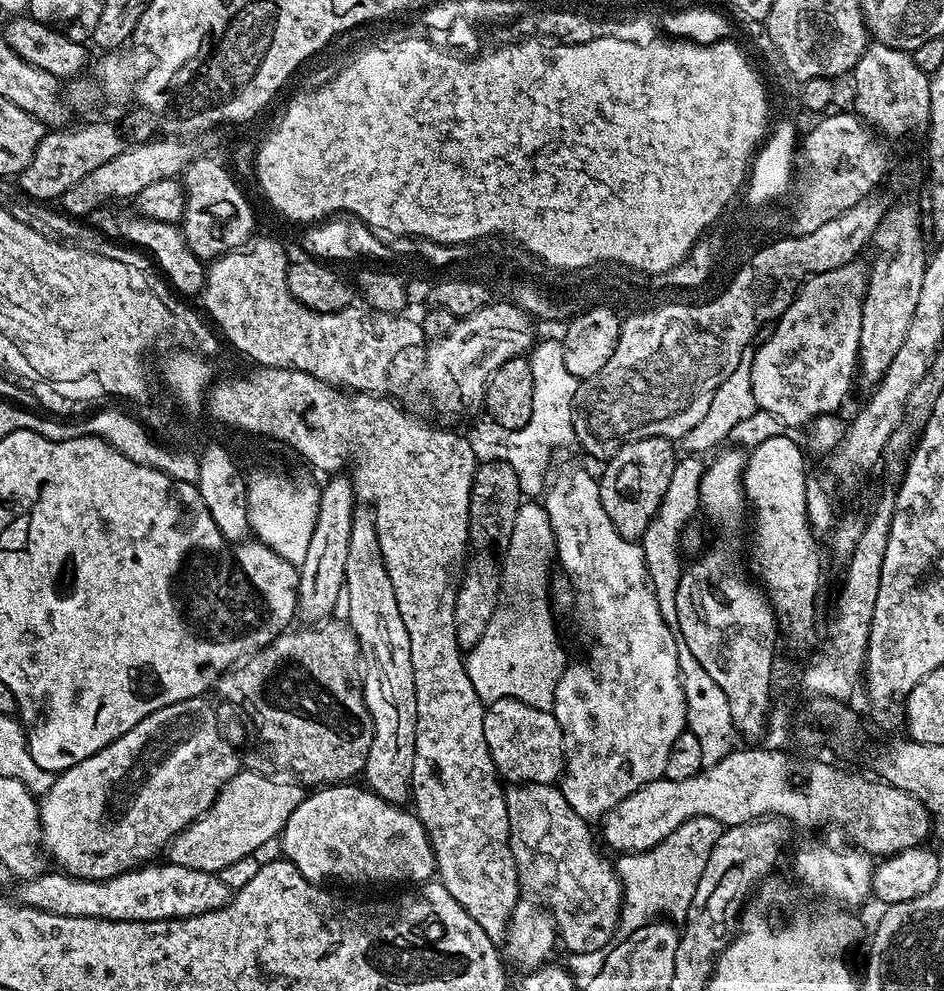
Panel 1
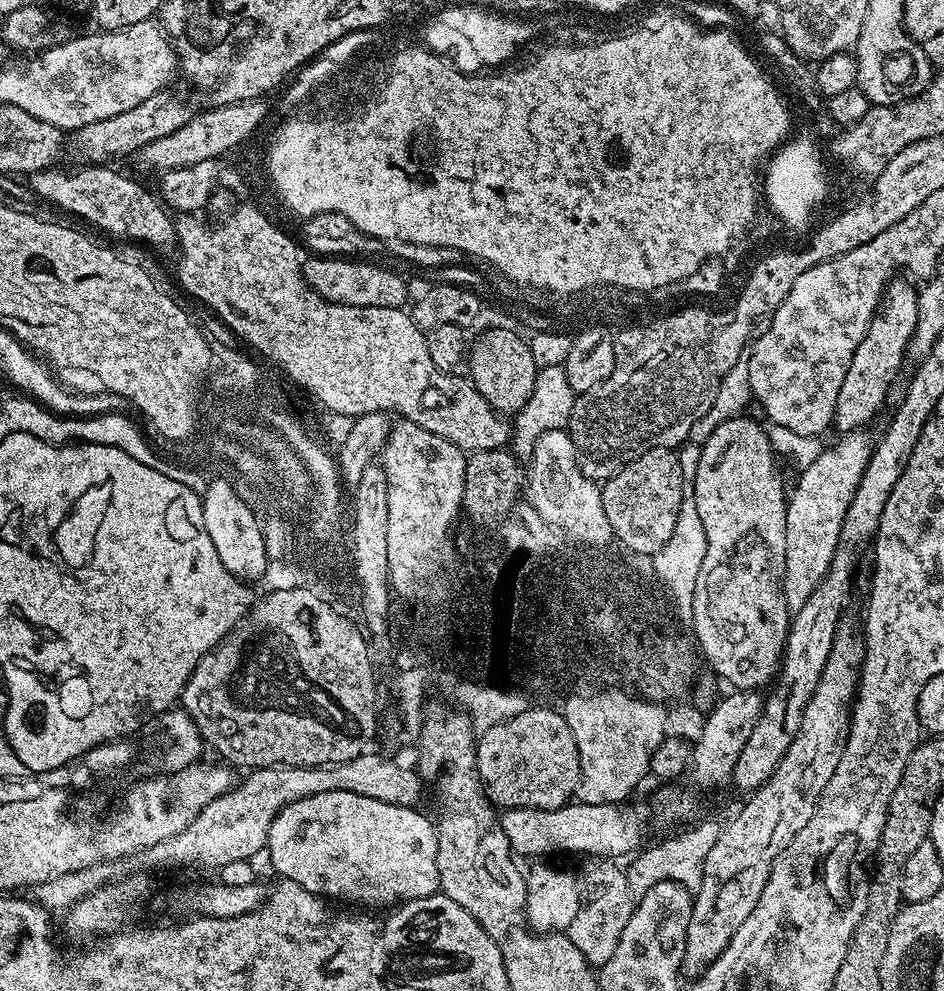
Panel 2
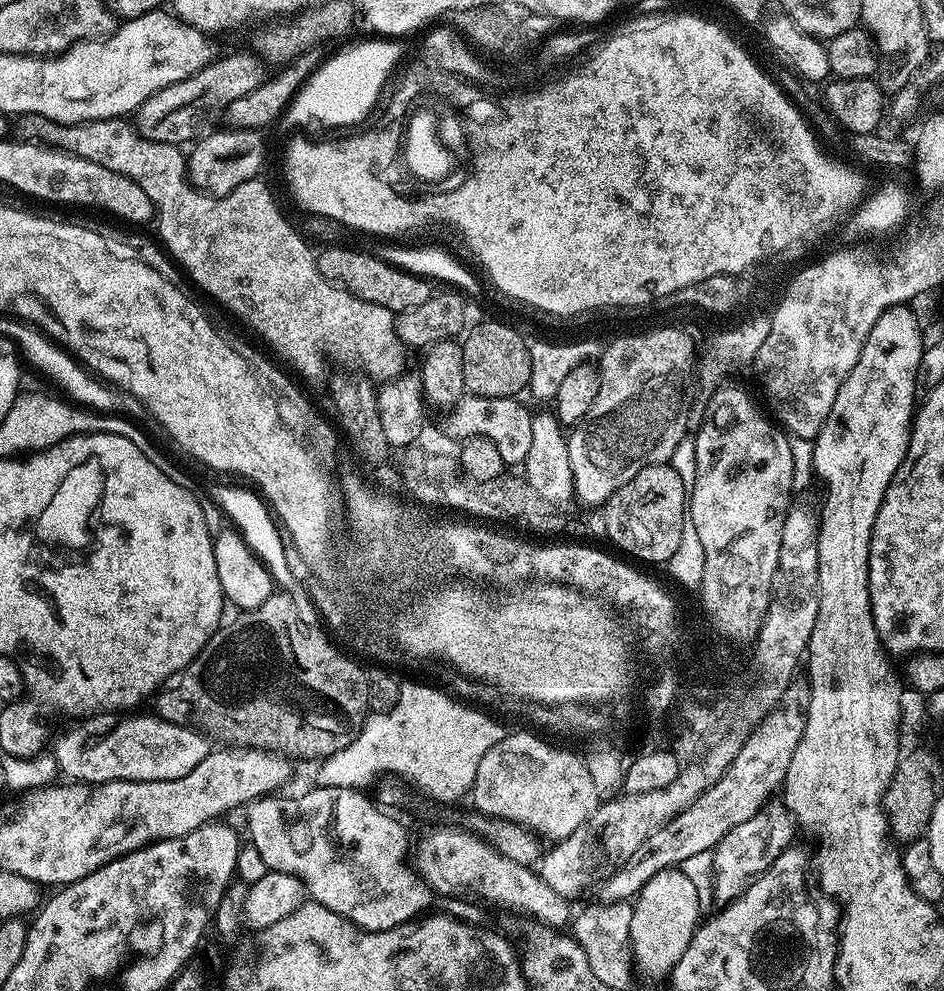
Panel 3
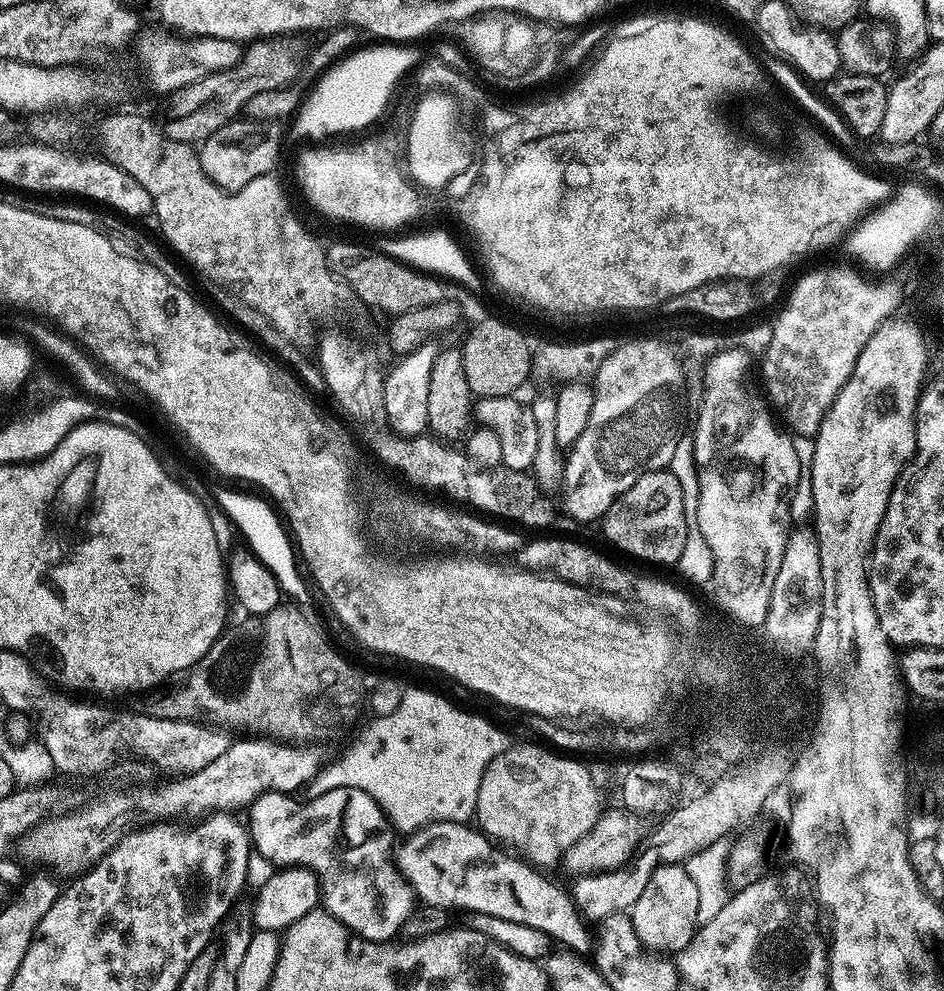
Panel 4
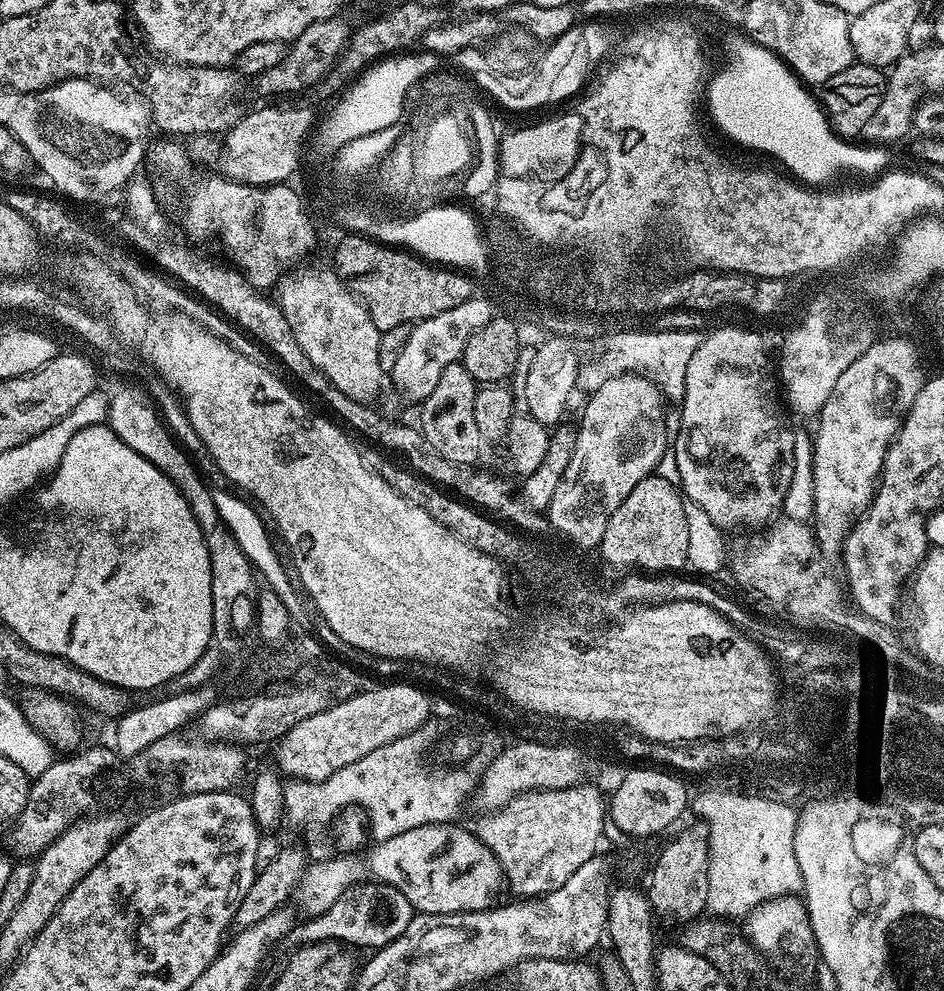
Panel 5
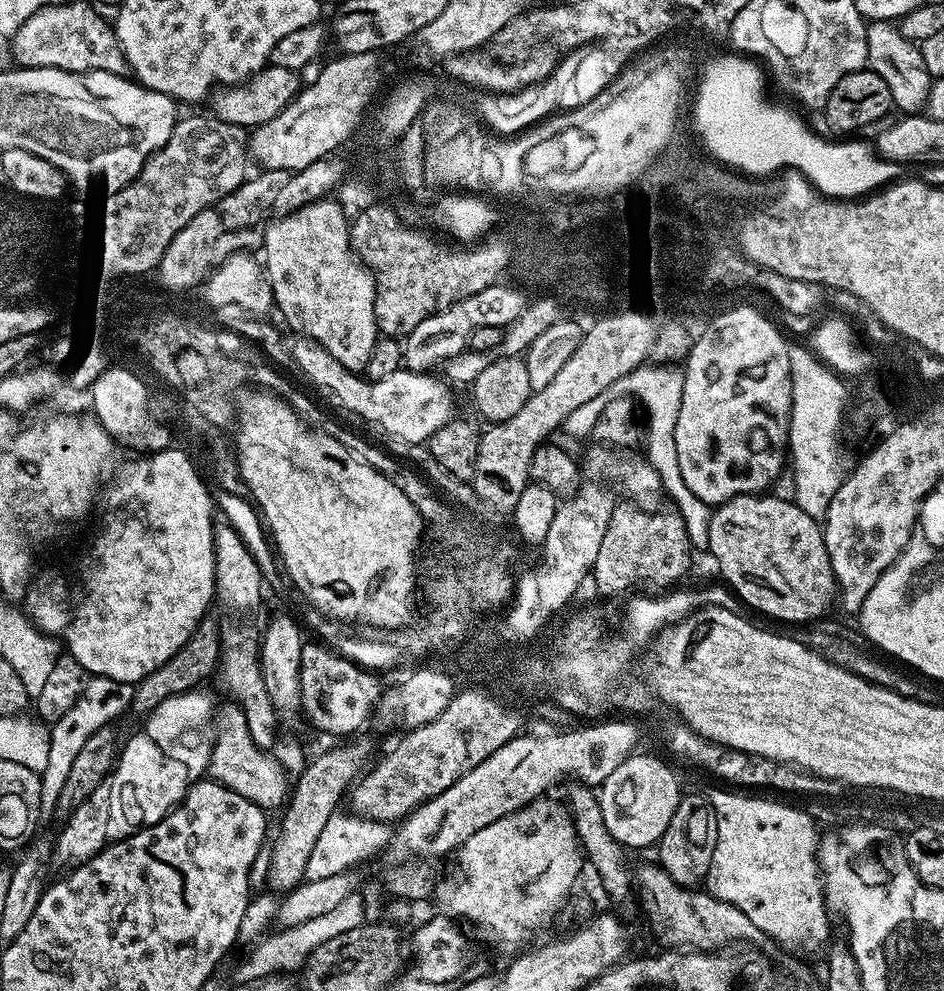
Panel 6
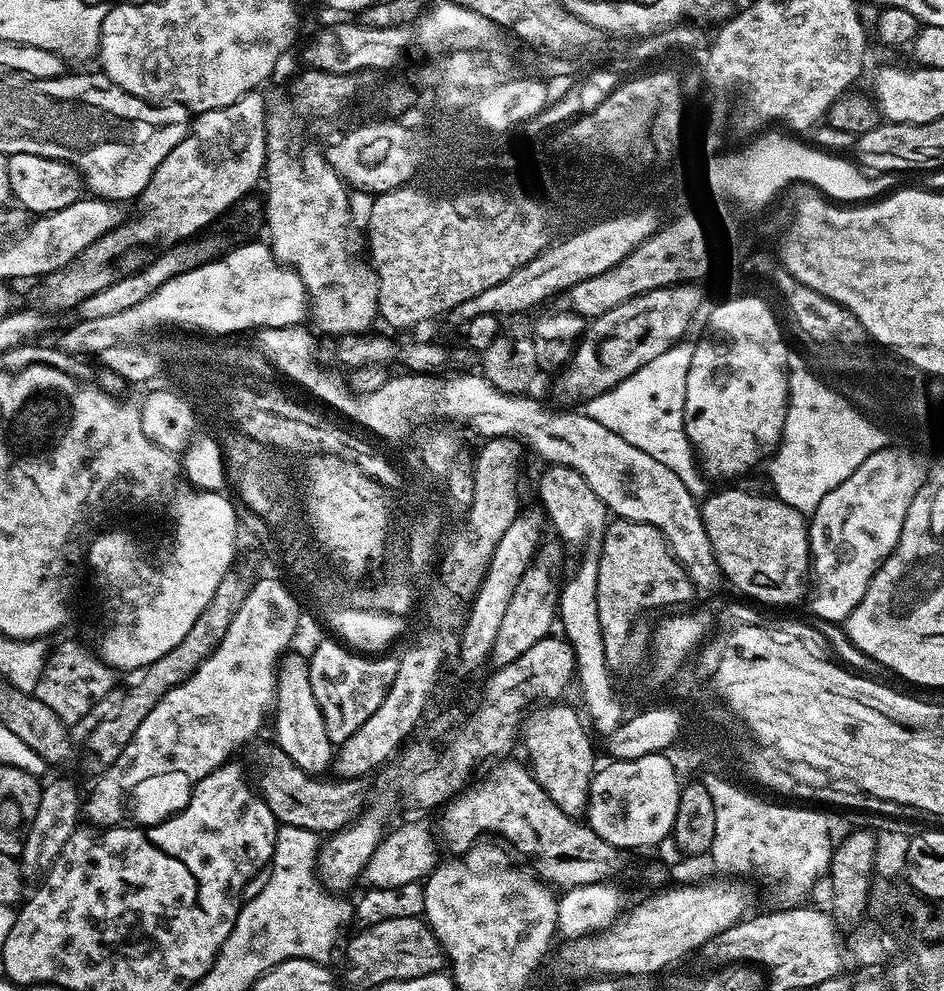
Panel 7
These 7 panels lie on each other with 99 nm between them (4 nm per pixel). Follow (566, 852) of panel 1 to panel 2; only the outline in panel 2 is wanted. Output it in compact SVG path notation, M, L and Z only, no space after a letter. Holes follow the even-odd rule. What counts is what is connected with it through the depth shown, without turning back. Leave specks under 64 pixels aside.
M600 862L592 872L592 893L587 893L581 903L577 916L570 922L566 934L578 950L588 960L589 965L603 966L618 950L618 938L622 938L622 930L626 930L626 922L630 922L630 914L636 908L636 900L630 890L627 871L623 867L615 868L615 863Z

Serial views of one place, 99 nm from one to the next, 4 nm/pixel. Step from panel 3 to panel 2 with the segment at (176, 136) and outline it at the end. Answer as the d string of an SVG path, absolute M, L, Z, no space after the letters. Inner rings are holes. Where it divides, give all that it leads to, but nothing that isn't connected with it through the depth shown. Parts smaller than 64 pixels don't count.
M172 90L150 94L146 102L138 102L131 110L123 114L114 114L114 118L102 118L102 122L90 122L90 126L75 129L70 136L70 144L76 147L85 165L103 165L111 156L128 156L139 153L142 146L155 142L157 138L166 138L174 134L181 126L186 126L194 114L194 107L188 100L175 96Z

